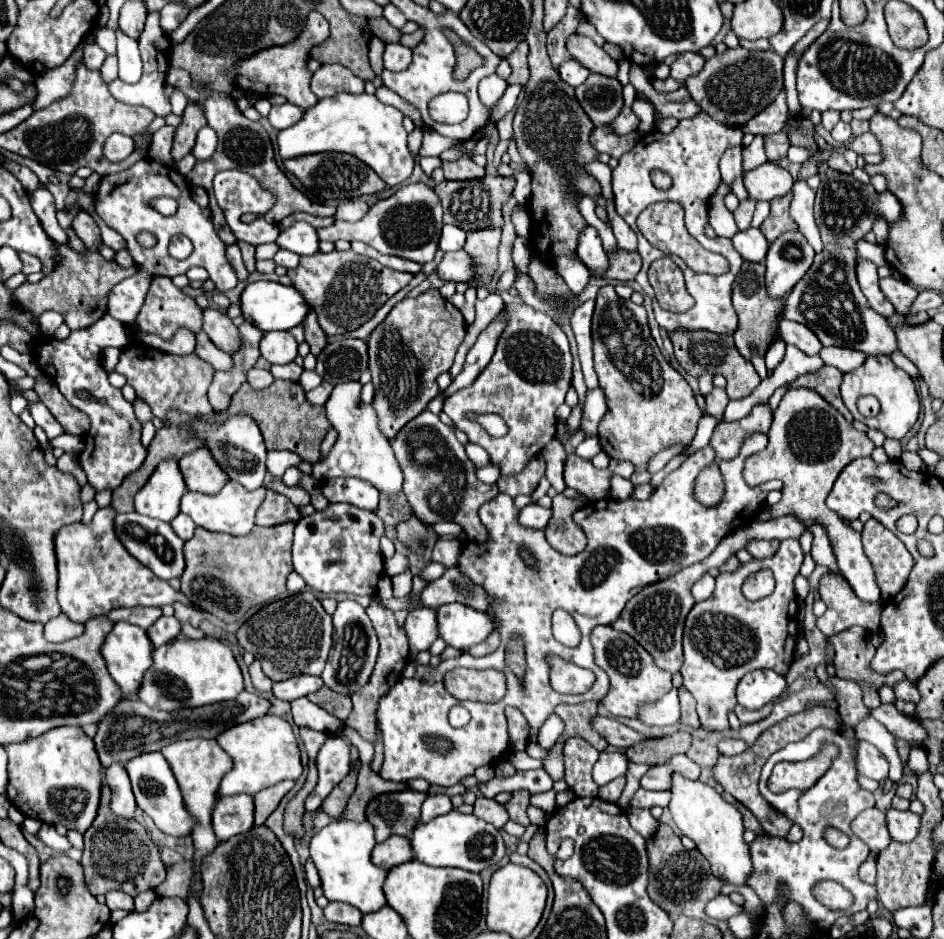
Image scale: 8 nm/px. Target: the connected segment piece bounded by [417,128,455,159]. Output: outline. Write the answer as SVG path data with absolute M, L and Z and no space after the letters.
M426 128L423 134L423 142L417 159L429 156L439 156L443 151L450 149L455 139L444 137L431 128Z

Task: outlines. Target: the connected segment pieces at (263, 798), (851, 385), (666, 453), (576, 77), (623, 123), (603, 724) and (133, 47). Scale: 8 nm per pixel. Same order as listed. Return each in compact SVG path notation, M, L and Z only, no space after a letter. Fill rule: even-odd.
M282 780L270 788L260 790L254 796L254 806L256 806L256 824L254 826L262 826L266 822L266 818L276 810L276 806L280 804L282 796L294 786L292 780Z
M882 354L880 356L868 356L860 368L844 374L840 394L842 394L846 408L852 412L852 416L856 420L860 420L868 428L876 428L884 436L896 438L896 440L900 440L914 426L918 412L920 412L920 402L918 402L918 394L914 388L914 380L904 370L896 368L888 356L882 356ZM864 394L872 394L878 398L878 402L880 402L880 414L878 416L862 418L862 414L856 410L856 400Z
M674 446L672 450L662 450L650 464L648 464L648 472L652 472L652 474L656 474L658 470L662 470L664 466L666 466L666 462L670 460L670 458L674 458L680 450L682 450L684 446Z
M568 60L568 62L564 62L560 68L558 68L558 72L560 72L560 76L562 76L562 80L564 82L568 82L570 86L580 86L586 78L588 78L588 70L580 64L580 62L576 62L576 60Z
M626 106L622 108L620 116L610 124L612 132L616 132L616 134L630 134L630 132L636 130L636 126L638 126L636 114L634 114L630 108L626 108Z
M594 716L592 718L592 730L598 732L600 736L604 736L604 740L612 746L618 746L618 748L630 748L634 746L636 742L642 742L644 736L640 736L638 732L630 730L628 726L620 724L618 720L614 718L606 718L606 716Z
M116 30L118 34L118 62L120 62L120 80L134 84L140 80L142 76L142 62L140 62L140 54L138 54L138 42L132 42L132 38L120 34L120 30Z

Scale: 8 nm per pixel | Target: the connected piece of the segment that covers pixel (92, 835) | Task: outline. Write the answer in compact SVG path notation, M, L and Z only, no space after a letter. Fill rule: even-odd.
M103 784L101 789L100 806L98 816L94 824L84 834L84 876L88 882L88 888L94 896L106 894L110 890L124 890L130 896L138 896L146 890L156 890L164 878L166 870L160 860L160 854L150 840L144 826L140 826L136 820L128 822L126 818L116 818L108 810L108 786Z

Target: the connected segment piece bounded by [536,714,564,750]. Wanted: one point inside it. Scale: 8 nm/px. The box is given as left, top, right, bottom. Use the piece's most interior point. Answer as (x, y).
(551, 729)

